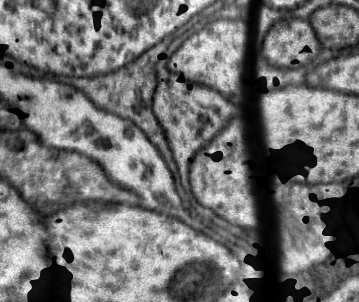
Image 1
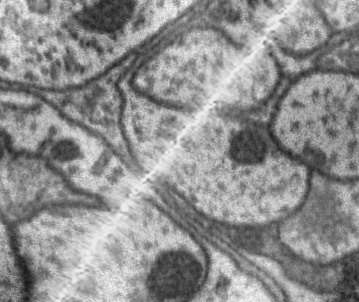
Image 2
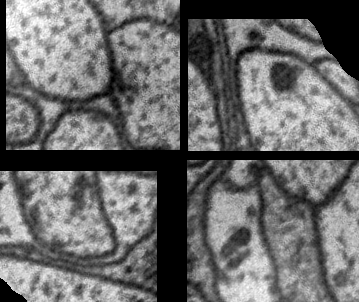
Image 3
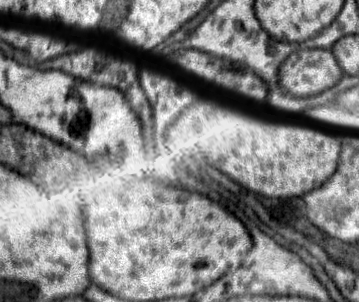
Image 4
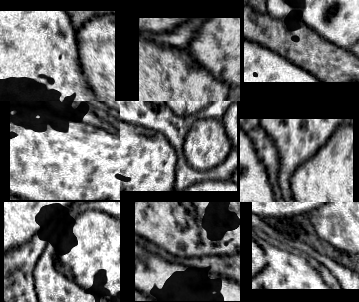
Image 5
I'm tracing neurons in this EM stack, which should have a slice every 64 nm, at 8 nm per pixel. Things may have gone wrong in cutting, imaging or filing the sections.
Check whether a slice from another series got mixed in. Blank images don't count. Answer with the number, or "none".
none

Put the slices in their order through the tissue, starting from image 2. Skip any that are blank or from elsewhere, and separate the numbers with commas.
2, 1, 3, 4, 5

